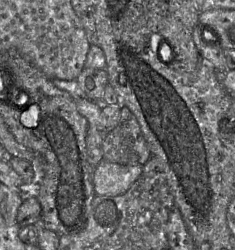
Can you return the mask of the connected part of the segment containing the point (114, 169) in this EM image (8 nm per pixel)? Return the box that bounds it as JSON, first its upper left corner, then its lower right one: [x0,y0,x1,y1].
[93,159,142,196]

